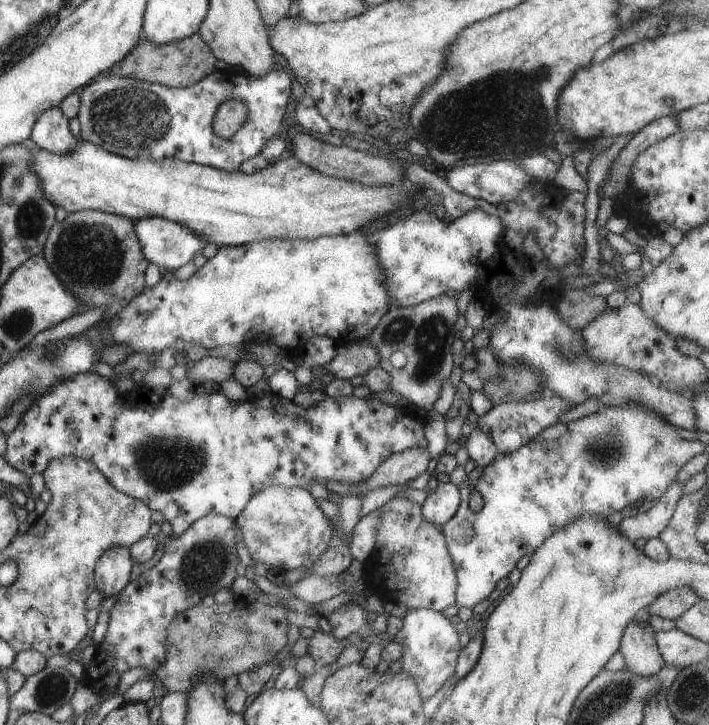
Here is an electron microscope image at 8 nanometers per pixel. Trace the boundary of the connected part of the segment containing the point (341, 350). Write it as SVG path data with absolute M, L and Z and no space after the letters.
M365 338L337 347L333 360L322 367L334 379L350 379L353 376L362 376L369 368L378 366L379 356L377 356L375 348L369 346L369 342Z

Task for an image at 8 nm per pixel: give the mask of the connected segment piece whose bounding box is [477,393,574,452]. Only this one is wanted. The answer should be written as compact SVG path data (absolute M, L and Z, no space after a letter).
M543 394L535 400L525 402L501 403L492 406L486 413L477 418L477 428L493 440L499 452L511 452L517 447L537 436L545 427L556 423L561 414L573 408L573 402L557 396L557 394Z

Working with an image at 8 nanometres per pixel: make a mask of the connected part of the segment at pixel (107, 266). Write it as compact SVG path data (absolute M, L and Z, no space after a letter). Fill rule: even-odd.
M91 209L71 212L62 221L57 222L56 220L51 225L41 254L45 256L51 272L57 275L57 280L65 286L65 290L79 298L81 306L77 313L101 308L103 310L102 320L109 320L129 300L143 292L143 272L145 272L148 262L141 254L137 237L133 232L133 221L128 218Z

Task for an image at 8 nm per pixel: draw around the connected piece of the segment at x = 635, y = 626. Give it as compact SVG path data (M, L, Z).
M635 618L625 625L618 652L623 656L624 670L637 676L653 676L664 665L650 625L648 622L637 622Z

